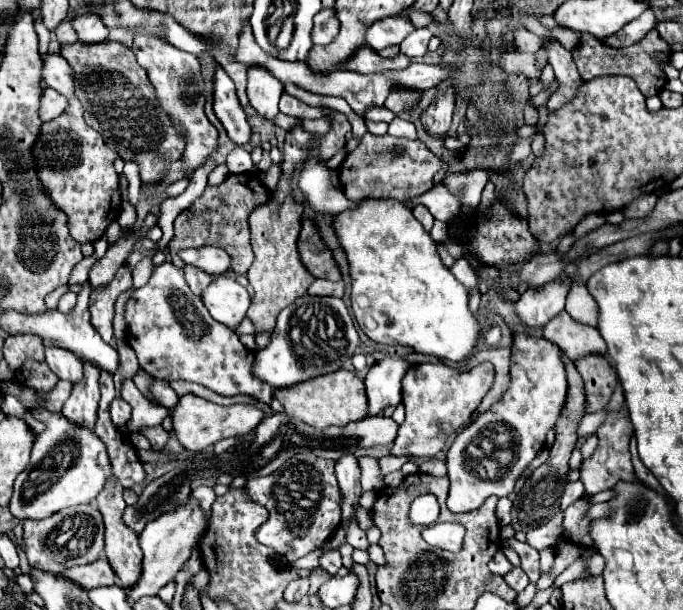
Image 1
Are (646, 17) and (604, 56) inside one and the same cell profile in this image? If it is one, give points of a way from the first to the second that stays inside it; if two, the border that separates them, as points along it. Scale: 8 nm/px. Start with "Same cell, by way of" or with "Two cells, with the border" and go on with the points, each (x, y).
Two cells, with the border (602, 40), (603, 45), (607, 47), (624, 49), (643, 39), (651, 29), (655, 28)

